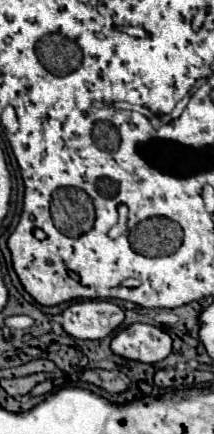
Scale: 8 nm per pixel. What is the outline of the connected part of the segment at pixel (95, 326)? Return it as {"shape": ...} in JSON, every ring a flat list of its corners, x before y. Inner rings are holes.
{"shape":[[84,300,68,306,62,318,62,326,70,336,80,340,102,340,122,324,124,312,108,300]]}

